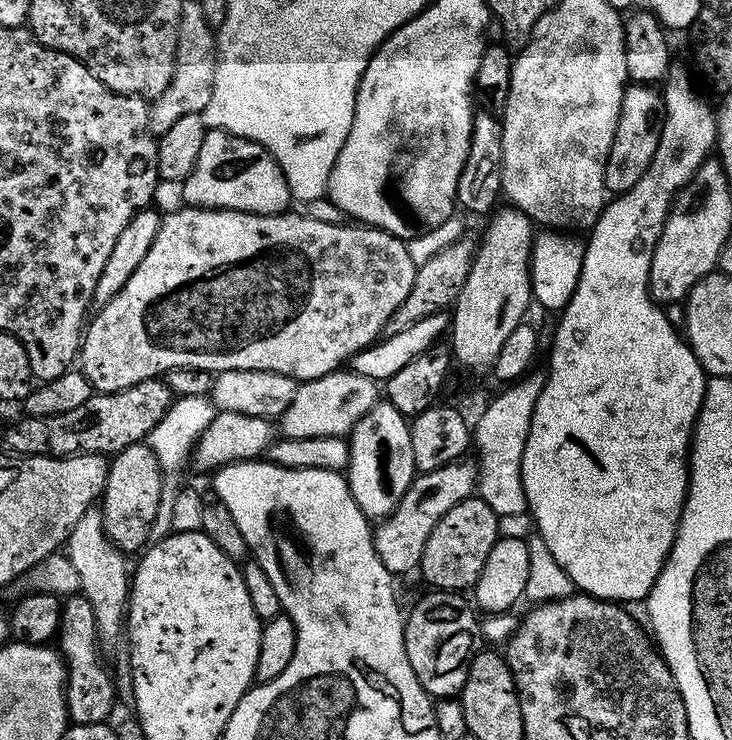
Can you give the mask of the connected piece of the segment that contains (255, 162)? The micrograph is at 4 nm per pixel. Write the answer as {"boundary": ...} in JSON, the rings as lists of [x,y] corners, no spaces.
{"boundary":[[[210,128],[202,141],[202,151],[190,178],[182,185],[183,203],[199,208],[234,208],[254,214],[278,214],[289,211],[293,203],[292,188],[288,185],[282,166],[258,142],[238,134]]]}

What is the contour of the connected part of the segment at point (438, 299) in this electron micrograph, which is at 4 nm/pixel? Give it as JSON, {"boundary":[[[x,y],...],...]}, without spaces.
{"boundary":[[[464,236],[461,240],[450,241],[445,248],[438,249],[433,256],[419,261],[414,274],[414,286],[410,294],[406,294],[402,306],[398,306],[398,310],[394,310],[394,314],[388,320],[387,335],[398,334],[398,330],[406,330],[406,326],[414,326],[414,322],[430,314],[451,309],[466,282],[466,274],[470,272],[472,260],[476,256],[476,245],[475,239],[471,240],[470,237]]]}

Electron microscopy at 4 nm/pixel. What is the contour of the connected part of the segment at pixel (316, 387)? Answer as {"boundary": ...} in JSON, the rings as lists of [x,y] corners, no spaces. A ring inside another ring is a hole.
{"boundary":[[[337,370],[326,374],[322,378],[314,378],[313,380],[297,383],[294,402],[290,402],[290,406],[286,406],[286,410],[278,417],[278,432],[280,436],[289,436],[290,438],[347,437],[351,433],[352,427],[358,422],[358,418],[362,418],[362,414],[369,412],[377,403],[377,381],[351,370]]]}

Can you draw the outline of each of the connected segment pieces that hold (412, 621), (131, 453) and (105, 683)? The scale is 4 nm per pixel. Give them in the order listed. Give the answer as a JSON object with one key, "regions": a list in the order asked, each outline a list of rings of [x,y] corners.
{"regions":[[[[428,590],[417,604],[406,612],[406,658],[410,658],[410,670],[414,670],[420,685],[433,698],[459,697],[468,677],[470,662],[482,644],[481,617],[470,603],[469,597],[468,600],[466,597],[467,595],[458,592]]],[[[148,443],[131,444],[111,457],[106,486],[98,507],[106,538],[110,538],[114,547],[125,554],[139,553],[152,540],[152,527],[163,489],[162,469]]],[[[83,594],[75,595],[63,601],[58,633],[58,651],[66,669],[64,697],[68,719],[72,724],[103,724],[109,719],[107,716],[116,704],[116,684],[112,681],[107,666],[100,661],[102,649],[96,636],[94,610]]]]}

